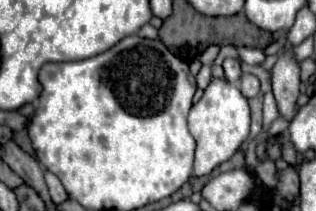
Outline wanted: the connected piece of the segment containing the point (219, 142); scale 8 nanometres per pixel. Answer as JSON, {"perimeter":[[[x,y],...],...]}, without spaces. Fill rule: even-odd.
{"perimeter":[[[214,79],[206,89],[202,99],[192,107],[188,117],[190,133],[196,139],[196,159],[194,159],[194,175],[210,175],[220,163],[228,161],[238,147],[246,141],[250,133],[250,107],[246,97],[242,97],[240,89],[232,83],[224,83],[222,79]]]}

